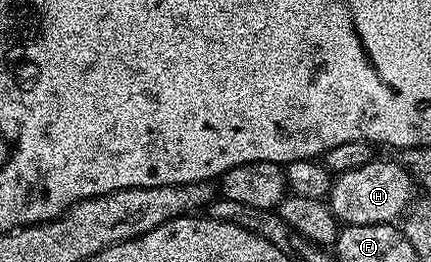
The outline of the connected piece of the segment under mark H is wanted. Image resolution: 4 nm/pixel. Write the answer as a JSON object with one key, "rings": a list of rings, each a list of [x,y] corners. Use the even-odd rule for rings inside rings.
{"rings":[[[377,157],[372,163],[336,176],[327,202],[333,215],[345,225],[396,224],[413,206],[413,191],[415,184],[406,167],[401,166],[400,162],[393,160],[392,163],[389,159]]]}

